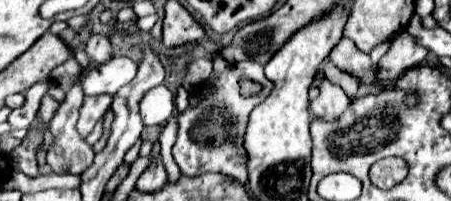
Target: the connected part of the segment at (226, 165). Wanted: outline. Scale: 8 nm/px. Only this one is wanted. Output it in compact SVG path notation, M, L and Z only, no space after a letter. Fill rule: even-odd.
M240 61L240 63L230 65L230 69L212 83L212 93L208 97L200 99L196 105L188 105L186 111L178 113L176 117L178 135L172 147L172 155L180 171L188 177L216 171L216 173L226 173L238 179L240 183L246 183L248 181L248 169L246 169L248 155L244 151L244 133L248 125L248 115L260 101L264 101L270 95L272 87L274 83L268 81L264 75L264 65L252 63L252 61ZM242 77L262 83L264 91L258 97L248 97L248 99L240 97L238 81Z

